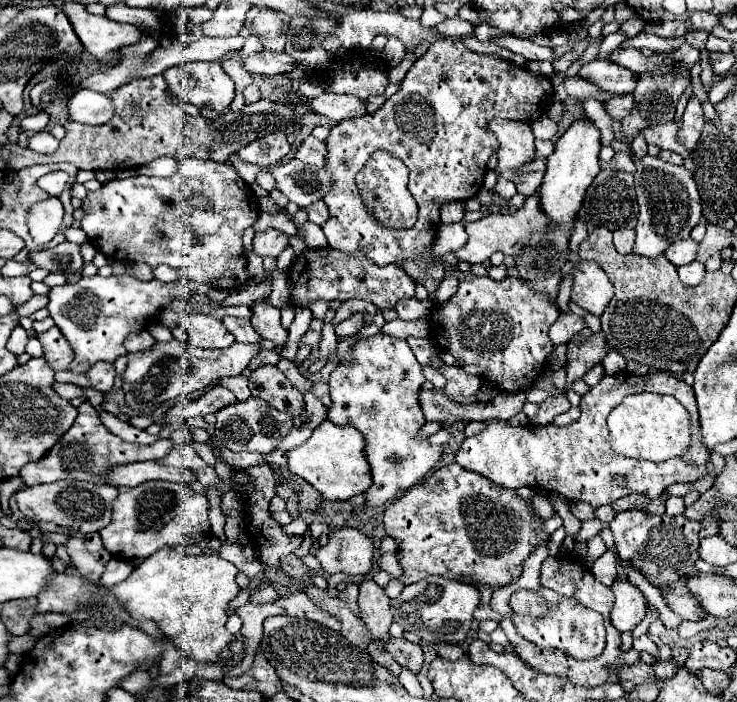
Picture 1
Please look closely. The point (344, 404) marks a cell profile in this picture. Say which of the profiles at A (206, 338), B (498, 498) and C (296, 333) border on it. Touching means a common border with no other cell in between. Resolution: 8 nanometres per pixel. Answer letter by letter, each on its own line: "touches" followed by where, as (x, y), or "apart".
A: apart
B: touches (410, 487)
C: apart

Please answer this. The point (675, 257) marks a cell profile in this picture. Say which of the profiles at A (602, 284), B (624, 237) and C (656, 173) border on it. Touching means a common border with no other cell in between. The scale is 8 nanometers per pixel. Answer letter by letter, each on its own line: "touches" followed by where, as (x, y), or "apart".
A: apart
B: apart
C: touches (675, 241)

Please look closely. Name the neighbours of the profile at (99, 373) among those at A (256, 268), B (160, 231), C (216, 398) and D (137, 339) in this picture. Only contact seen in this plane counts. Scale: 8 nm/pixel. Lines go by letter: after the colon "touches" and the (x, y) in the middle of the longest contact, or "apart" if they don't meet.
A: apart
B: apart
C: apart
D: apart

